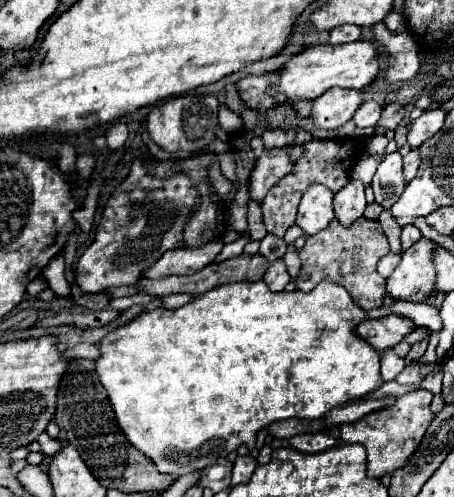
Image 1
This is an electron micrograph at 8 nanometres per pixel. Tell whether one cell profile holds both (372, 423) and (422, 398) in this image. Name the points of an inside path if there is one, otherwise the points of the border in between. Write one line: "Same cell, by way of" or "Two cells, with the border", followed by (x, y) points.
Same cell, by way of (386, 415), (397, 415)

